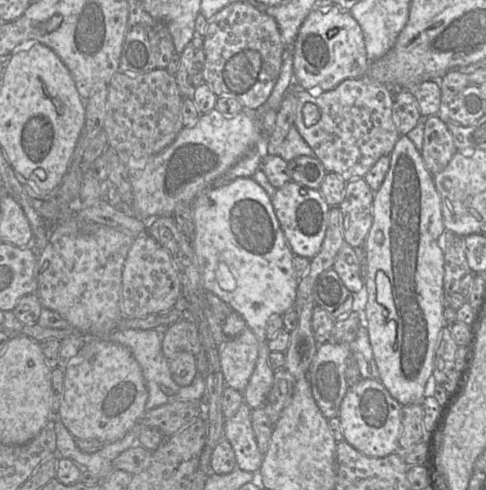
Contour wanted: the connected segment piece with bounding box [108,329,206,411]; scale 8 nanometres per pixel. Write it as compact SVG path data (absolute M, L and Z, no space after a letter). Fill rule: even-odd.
M123 329L113 332L108 337L109 341L127 347L140 365L148 391L145 405L146 411L173 402L200 402L206 392L205 378L202 375L198 375L198 373L188 386L181 387L173 381L169 370L169 360L163 355L161 349L162 336L163 332L159 332L156 329Z

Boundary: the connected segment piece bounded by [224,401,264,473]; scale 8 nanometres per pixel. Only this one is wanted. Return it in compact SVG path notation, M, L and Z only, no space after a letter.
M244 401L237 412L224 422L224 438L231 444L238 469L256 472L260 469L263 454L260 453L254 436L251 411Z

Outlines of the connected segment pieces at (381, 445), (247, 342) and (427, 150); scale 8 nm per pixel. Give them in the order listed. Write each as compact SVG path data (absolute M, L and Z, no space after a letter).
M362 379L348 388L340 405L339 419L344 440L369 457L382 458L398 451L402 430L401 408L402 405L379 380Z
M250 328L244 329L237 337L227 339L220 348L220 367L227 387L243 392L254 371L258 357L258 341Z
M438 115L425 118L421 156L427 170L432 175L441 172L457 151L445 122Z

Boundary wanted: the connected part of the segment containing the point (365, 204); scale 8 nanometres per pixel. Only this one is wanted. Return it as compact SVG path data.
M364 178L346 182L345 196L339 205L345 243L362 246L373 223L374 191Z

